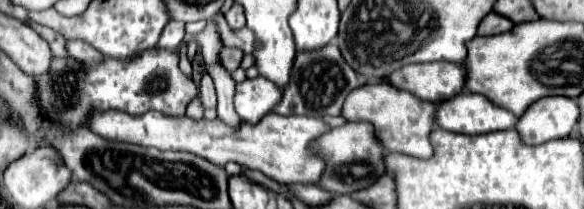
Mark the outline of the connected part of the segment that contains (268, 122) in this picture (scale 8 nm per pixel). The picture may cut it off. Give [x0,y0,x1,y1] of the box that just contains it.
[87,111,329,185]

